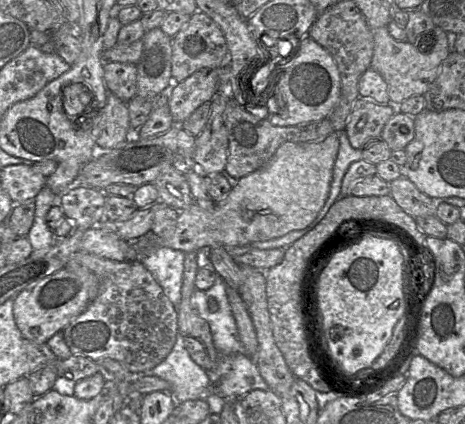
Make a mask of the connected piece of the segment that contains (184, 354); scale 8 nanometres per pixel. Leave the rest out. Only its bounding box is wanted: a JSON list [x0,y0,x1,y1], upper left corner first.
[143,332,212,403]

